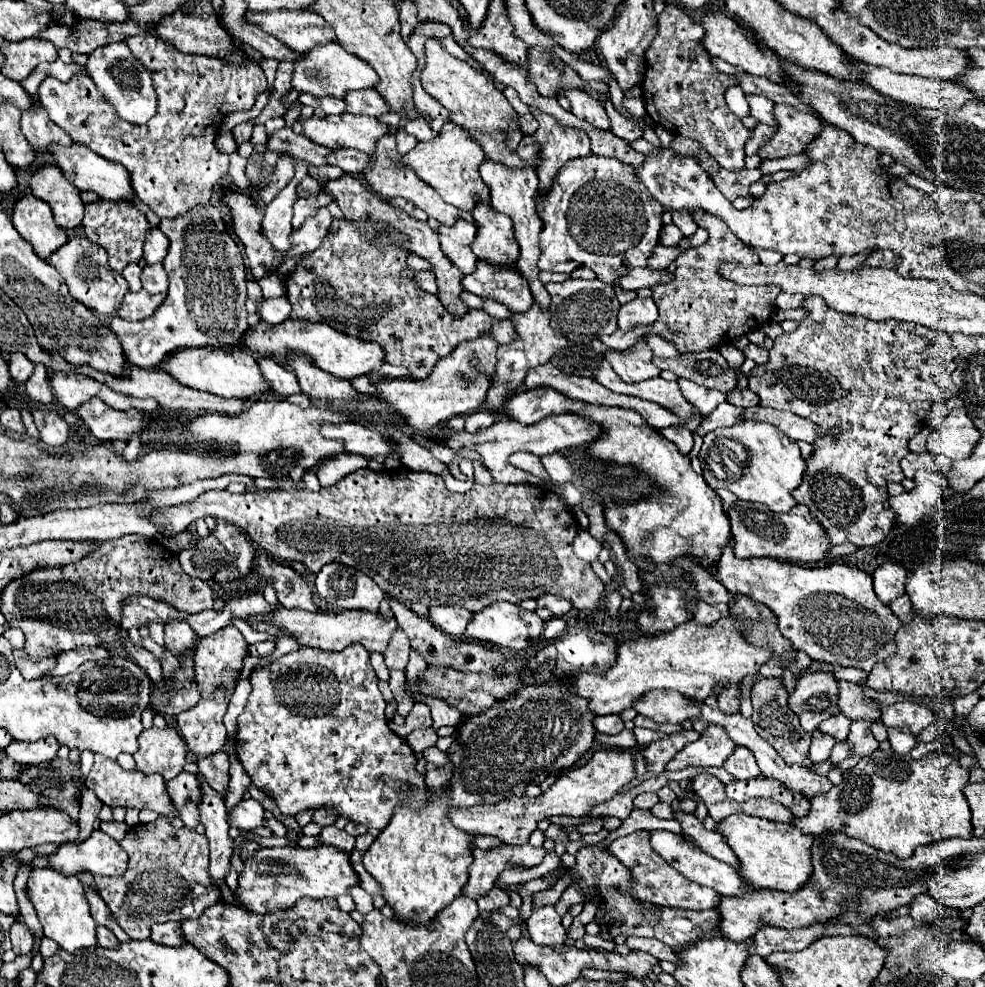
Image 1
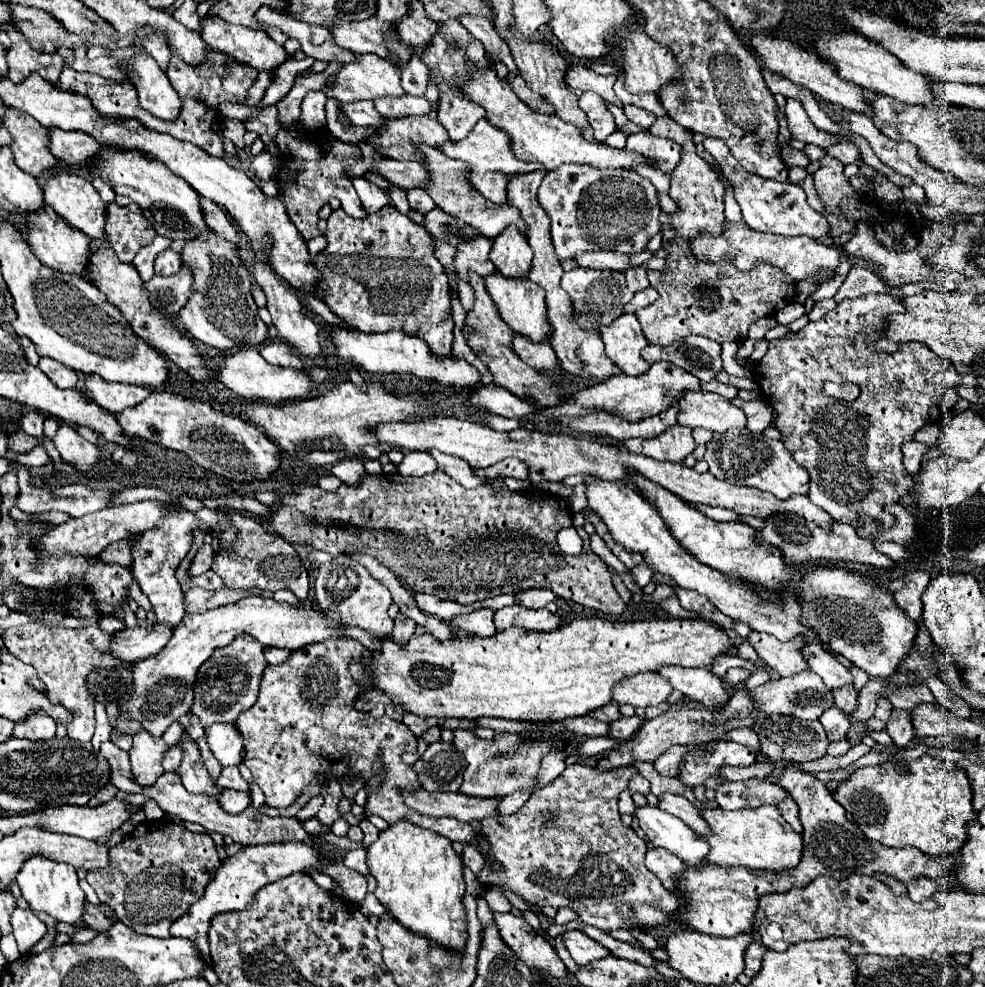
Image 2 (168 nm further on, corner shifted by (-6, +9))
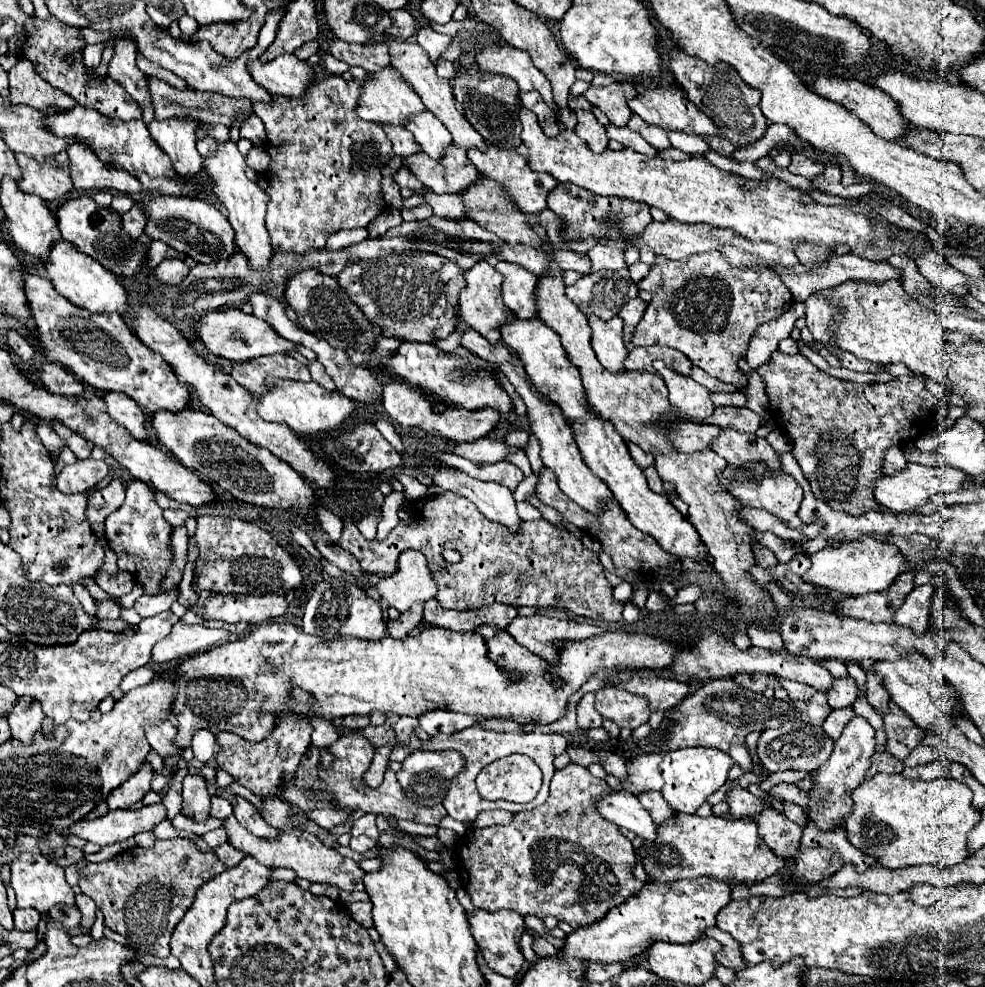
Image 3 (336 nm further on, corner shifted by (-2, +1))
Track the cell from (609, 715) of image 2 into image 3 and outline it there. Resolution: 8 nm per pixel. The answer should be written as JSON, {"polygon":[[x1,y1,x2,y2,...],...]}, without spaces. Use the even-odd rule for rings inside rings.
{"polygon":[[585,694,579,702,577,702,577,722,583,730,589,728,599,728,603,724,603,716,597,712,595,708,595,694]]}

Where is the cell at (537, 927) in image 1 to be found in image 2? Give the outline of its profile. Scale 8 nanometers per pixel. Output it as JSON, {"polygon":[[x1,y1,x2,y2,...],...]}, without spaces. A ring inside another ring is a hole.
{"polygon":[[569,930,563,934,563,942,567,946,567,950,571,952,571,958,577,962,577,964,589,964,593,960,601,960,605,956,609,956,611,952,601,946,599,942,591,940,589,936,585,936,583,932,579,930]]}

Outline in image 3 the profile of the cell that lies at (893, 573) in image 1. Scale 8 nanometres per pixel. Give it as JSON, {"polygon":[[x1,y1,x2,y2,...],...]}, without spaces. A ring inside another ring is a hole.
{"polygon":[[931,584,915,586,911,594,905,598,901,608,895,612,893,622,899,626,909,626,915,634,923,634,929,630,929,598,935,592]]}

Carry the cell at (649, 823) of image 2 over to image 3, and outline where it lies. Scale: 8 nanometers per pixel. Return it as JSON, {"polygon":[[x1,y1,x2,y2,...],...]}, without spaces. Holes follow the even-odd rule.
{"polygon":[[611,792,603,800,597,802,601,816,617,824,619,828,627,828,635,832,639,838,655,842,657,826,651,820,649,812,641,806,639,798,631,792]]}

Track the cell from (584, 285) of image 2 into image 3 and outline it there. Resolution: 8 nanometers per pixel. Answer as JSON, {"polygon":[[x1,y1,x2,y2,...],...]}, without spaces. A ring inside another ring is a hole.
{"polygon":[[599,270,581,276,573,286,565,288,565,294,585,316,597,316,611,320,627,300,637,296,637,284,623,270]]}

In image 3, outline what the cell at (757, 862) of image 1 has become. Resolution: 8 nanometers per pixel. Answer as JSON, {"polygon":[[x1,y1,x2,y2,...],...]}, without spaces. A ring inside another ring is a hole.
{"polygon":[[677,814,671,824,659,826,659,838,655,844,645,842,635,854,637,858,645,860,645,872,651,872,657,882,699,876,715,876,717,880,727,880,727,876,733,876,735,880,743,882,761,882,785,866,785,858,771,852,763,838,759,838,755,820,727,820,713,814,707,818,697,814]]}

